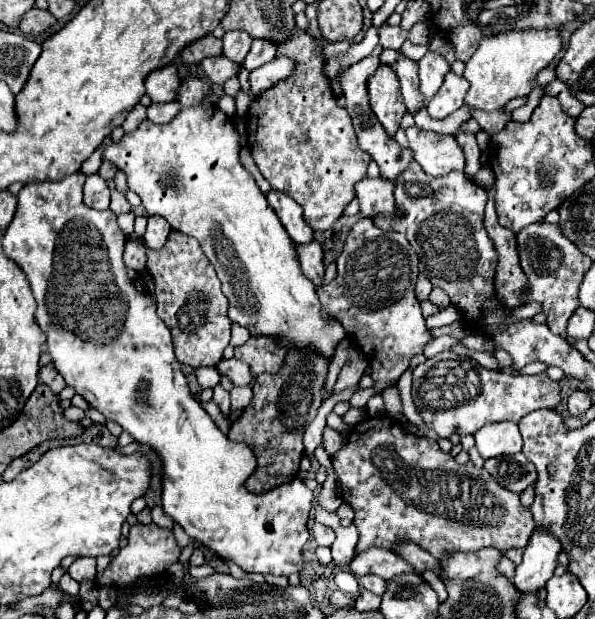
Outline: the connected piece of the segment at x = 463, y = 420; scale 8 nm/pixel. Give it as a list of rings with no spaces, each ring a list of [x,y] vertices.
[[[444,351],[414,369],[412,397],[426,425],[430,425],[438,437],[450,437],[454,433],[476,433],[488,423],[518,423],[536,409],[554,409],[560,403],[560,385],[548,379],[546,373],[520,377],[504,371],[490,371],[480,367],[474,359]]]

